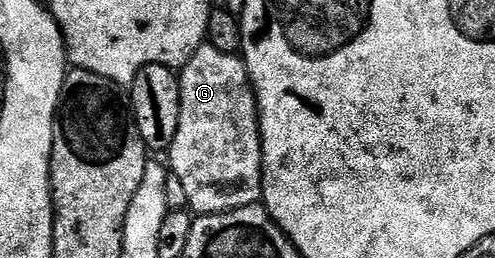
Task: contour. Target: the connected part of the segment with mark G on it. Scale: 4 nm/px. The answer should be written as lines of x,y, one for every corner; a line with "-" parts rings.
204,45
196,49
186,66
181,68
176,79
176,93
180,97
180,125
176,125
176,137
168,152
168,167
173,175
180,177
184,185
184,193
188,193
188,207
195,216
219,215
222,211
231,211
237,207
247,207
258,203
262,198
262,134
258,128
258,99
254,95
254,86
250,83
250,74
246,72
246,64
238,55
220,53
220,49

